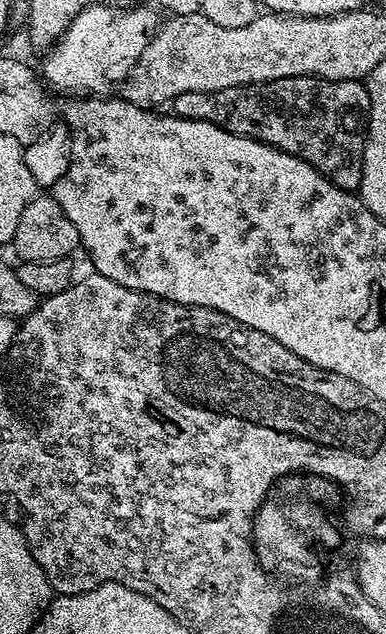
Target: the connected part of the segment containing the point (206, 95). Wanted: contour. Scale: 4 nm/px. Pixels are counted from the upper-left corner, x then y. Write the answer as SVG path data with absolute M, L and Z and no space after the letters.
M313 75L286 77L269 83L249 83L247 87L231 87L221 91L182 93L170 104L171 114L183 119L205 119L223 127L225 131L233 131L235 135L245 135L269 143L271 147L306 161L331 183L343 191L353 193L359 192L362 181L364 137L368 130L369 109L368 88L361 80L319 79Z

